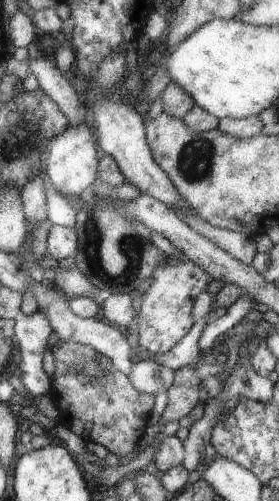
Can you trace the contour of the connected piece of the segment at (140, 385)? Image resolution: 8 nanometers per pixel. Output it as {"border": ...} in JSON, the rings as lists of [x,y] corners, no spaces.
{"border":[[[154,361],[136,362],[132,372],[128,372],[126,376],[141,393],[153,394],[154,396],[168,392],[175,381],[172,369]]]}

